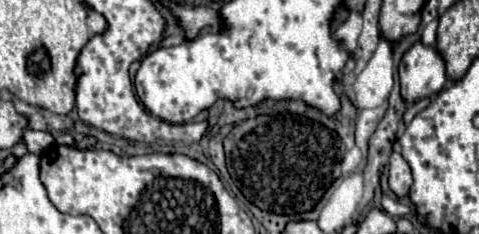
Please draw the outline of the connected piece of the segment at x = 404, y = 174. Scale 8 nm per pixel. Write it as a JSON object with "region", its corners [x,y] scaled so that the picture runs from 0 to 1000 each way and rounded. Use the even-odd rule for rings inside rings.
{"region":[[[820,650],[812,684],[812,803],[820,812],[825,838],[841,846],[854,829],[858,803],[858,718],[837,667],[837,650]]]}

